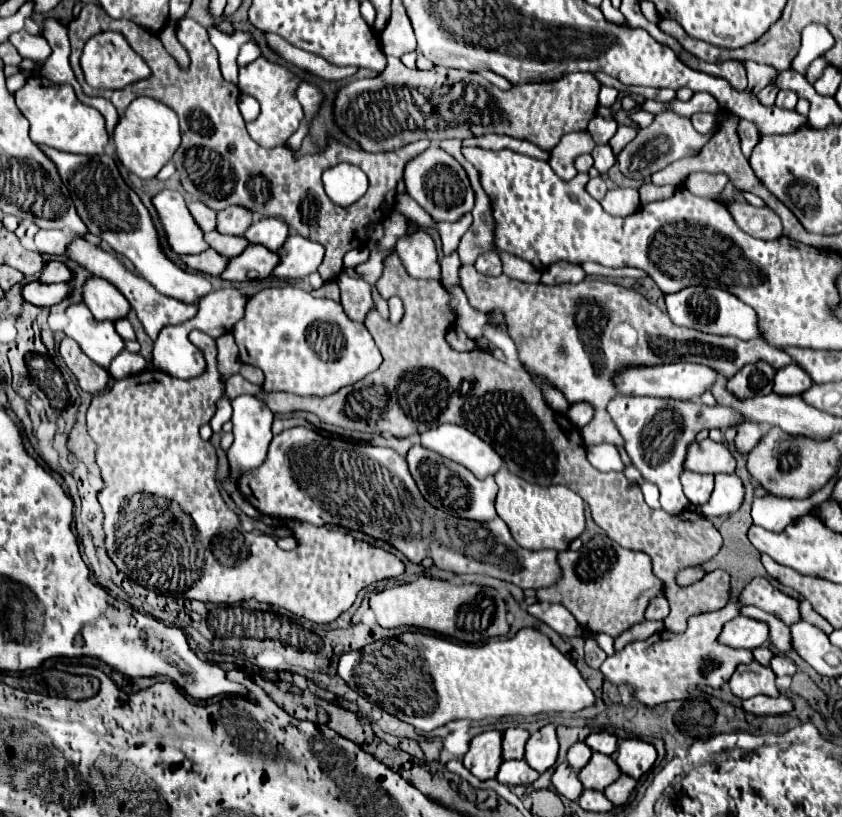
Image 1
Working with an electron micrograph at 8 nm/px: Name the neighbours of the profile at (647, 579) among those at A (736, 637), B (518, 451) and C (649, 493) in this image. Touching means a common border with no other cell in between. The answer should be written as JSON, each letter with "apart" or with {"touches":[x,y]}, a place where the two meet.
{"A":"apart","B":{"touches":[638,551]},"C":"apart"}

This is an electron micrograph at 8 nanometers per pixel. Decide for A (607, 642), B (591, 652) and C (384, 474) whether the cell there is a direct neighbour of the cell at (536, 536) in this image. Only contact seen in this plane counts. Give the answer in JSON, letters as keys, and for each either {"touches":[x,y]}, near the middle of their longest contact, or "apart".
{"A":"apart","B":"apart","C":{"touches":[517,543]}}

